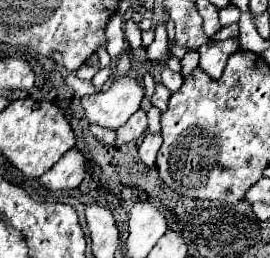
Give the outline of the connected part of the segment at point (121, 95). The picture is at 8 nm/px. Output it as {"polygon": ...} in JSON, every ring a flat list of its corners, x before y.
{"polygon":[[115,77,109,91,83,97,81,105,91,125,117,131,139,109,145,89,133,77]]}

